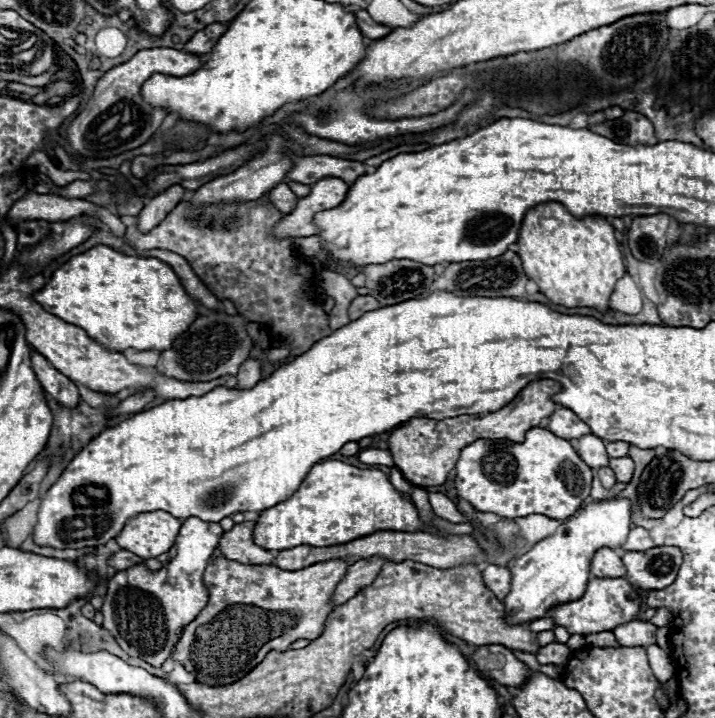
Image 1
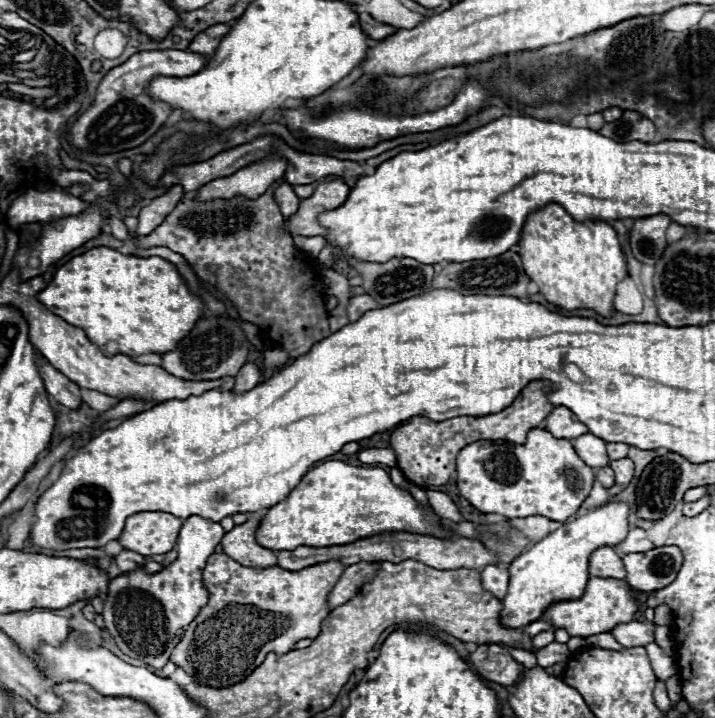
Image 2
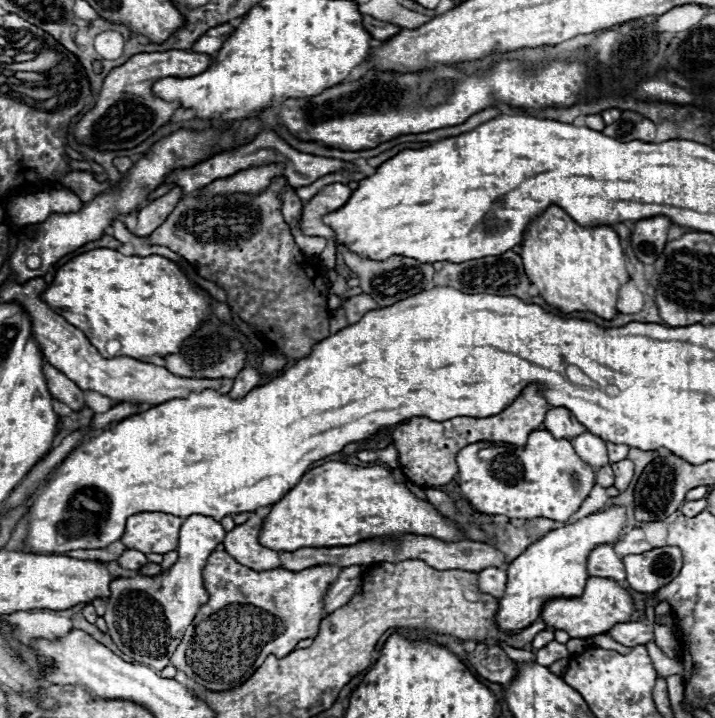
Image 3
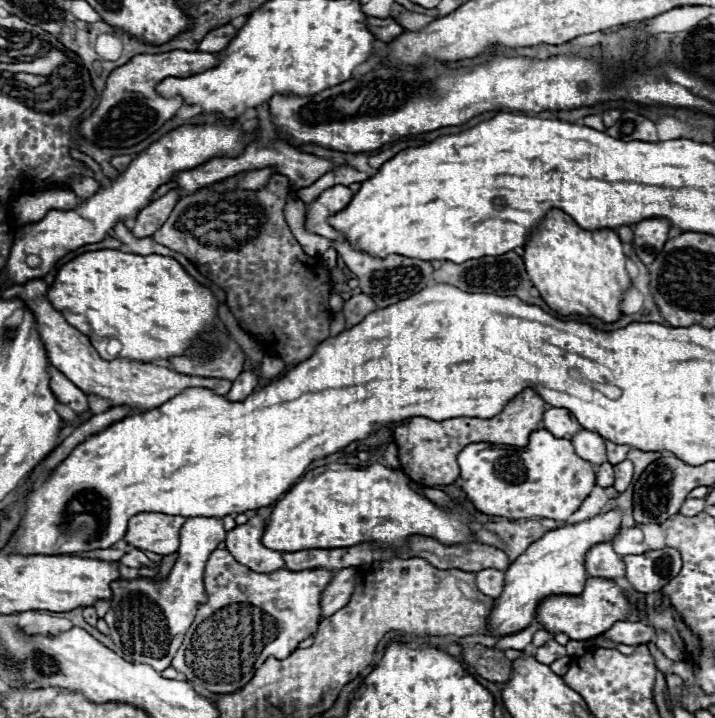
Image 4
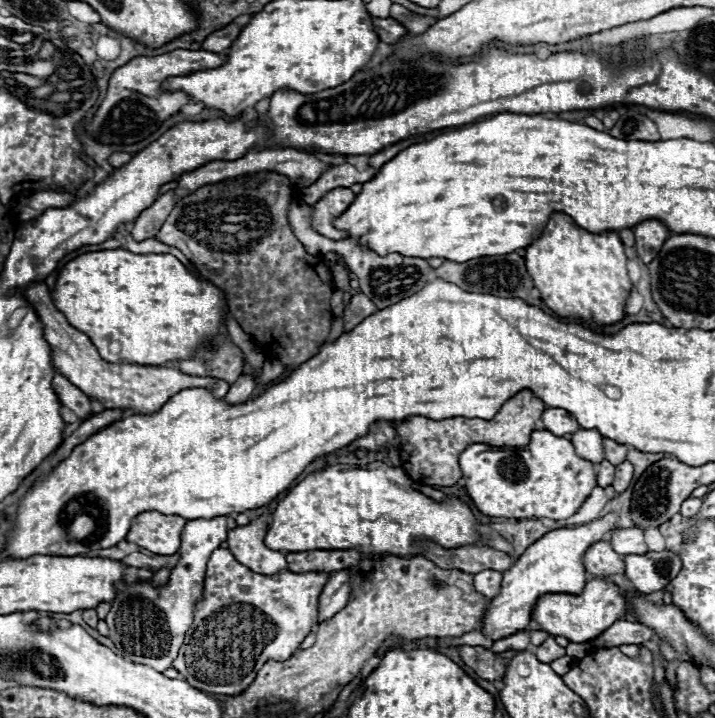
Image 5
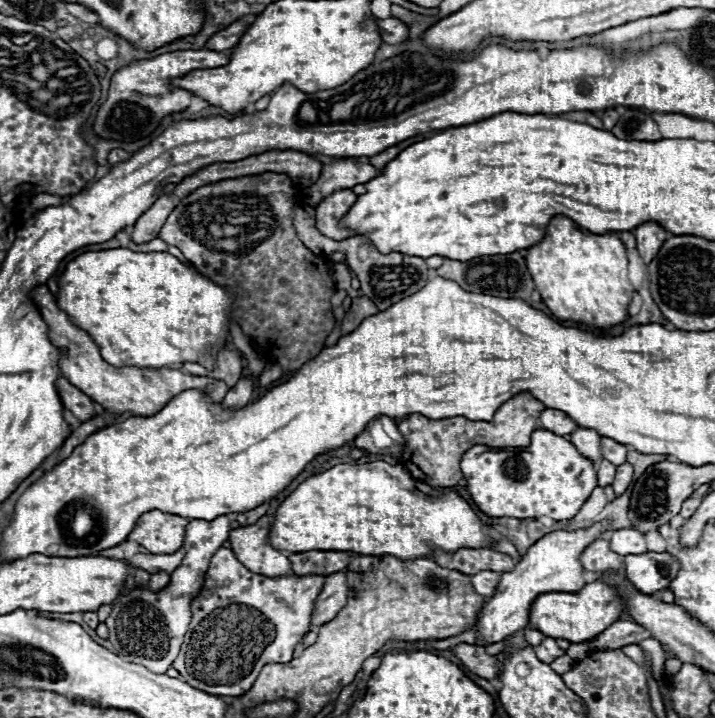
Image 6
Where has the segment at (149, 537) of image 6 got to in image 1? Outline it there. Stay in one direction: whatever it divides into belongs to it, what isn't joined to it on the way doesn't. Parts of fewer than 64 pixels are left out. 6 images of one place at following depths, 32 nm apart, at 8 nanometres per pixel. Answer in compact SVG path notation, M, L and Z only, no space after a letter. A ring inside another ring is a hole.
M162 510L144 512L124 526L124 530L116 536L116 542L122 550L130 550L140 558L156 558L168 552L178 536L182 522Z

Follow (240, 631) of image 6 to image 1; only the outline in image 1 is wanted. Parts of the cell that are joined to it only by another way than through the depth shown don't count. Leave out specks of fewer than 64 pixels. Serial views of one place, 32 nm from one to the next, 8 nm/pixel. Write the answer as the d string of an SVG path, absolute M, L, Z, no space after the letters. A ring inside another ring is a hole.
M220 556L218 560L210 560L203 576L204 584L210 590L210 600L204 606L204 610L184 628L172 658L180 660L188 672L194 672L198 682L204 682L204 684L212 682L210 686L224 686L224 684L236 682L238 678L248 674L258 662L262 662L270 650L284 652L290 648L292 642L300 638L314 640L318 638L318 634L322 634L326 616L334 608L332 594L338 582L342 582L342 578L346 576L348 568L350 564L340 558L318 562L302 570L280 570L276 566L240 564L224 556Z

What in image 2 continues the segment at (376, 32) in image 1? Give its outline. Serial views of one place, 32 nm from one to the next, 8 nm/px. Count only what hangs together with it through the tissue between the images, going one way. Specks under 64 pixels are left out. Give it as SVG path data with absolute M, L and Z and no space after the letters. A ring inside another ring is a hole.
M360 12L358 18L360 18L360 26L362 26L364 34L366 34L368 38L372 38L372 40L384 40L386 36L390 36L390 34L396 32L394 26L376 22L376 20L374 20L370 14L366 14L366 12Z

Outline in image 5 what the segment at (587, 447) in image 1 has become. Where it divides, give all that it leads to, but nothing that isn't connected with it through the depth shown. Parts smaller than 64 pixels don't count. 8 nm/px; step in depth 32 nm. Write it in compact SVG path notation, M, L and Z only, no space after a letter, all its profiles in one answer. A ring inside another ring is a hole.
M578 430L572 434L572 444L578 452L578 456L590 460L592 464L598 464L604 460L602 454L602 436L594 430Z

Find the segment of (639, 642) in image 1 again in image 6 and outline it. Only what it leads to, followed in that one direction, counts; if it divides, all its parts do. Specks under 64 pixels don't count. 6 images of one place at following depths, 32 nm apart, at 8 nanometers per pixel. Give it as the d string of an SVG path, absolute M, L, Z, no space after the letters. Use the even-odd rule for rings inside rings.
M618 620L610 628L606 628L602 634L588 640L588 646L592 650L608 650L608 648L612 650L612 648L628 646L628 644L638 644L646 638L652 638L652 634L644 626L638 626L636 622Z

